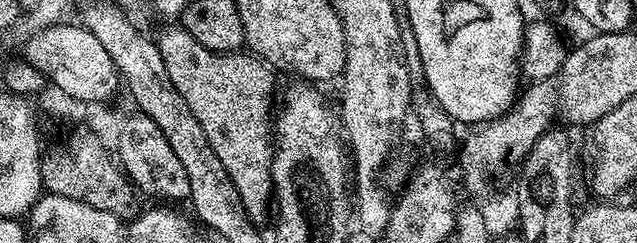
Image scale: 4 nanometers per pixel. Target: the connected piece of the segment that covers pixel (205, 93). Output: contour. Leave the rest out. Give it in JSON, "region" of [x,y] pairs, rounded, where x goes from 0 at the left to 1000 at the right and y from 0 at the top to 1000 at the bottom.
{"region":[[[264,103],[264,115],[248,144],[248,189],[254,218],[254,251],[261,251],[261,300],[267,300],[267,333],[273,333],[273,366],[286,383],[286,416],[292,416],[292,432],[298,432],[298,465],[311,481],[311,514],[317,514],[323,580],[330,580],[330,613],[342,630],[342,663],[349,663],[355,712],[361,712],[361,745],[367,745],[367,778],[374,778],[374,811],[386,860],[389,897],[403,926],[413,922],[411,909],[419,885],[422,897],[424,856],[430,835],[427,737],[418,737],[414,514],[418,457],[430,457],[427,387],[433,374],[433,325],[427,313],[429,280],[419,255],[389,218],[353,218],[323,202],[323,185],[298,152],[298,136],[283,103]]]}

